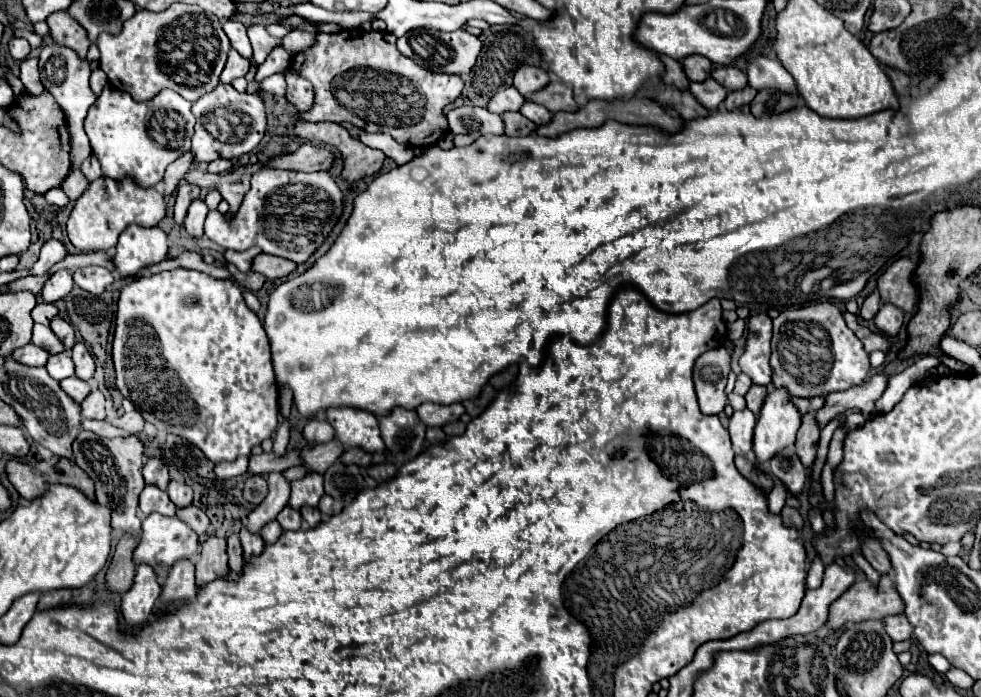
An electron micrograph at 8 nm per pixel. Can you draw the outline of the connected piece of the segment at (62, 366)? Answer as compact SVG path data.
M62 352L62 354L56 354L56 356L50 356L48 362L46 362L46 370L48 374L54 378L54 380L64 380L68 376L74 376L74 362L70 358L68 352Z

